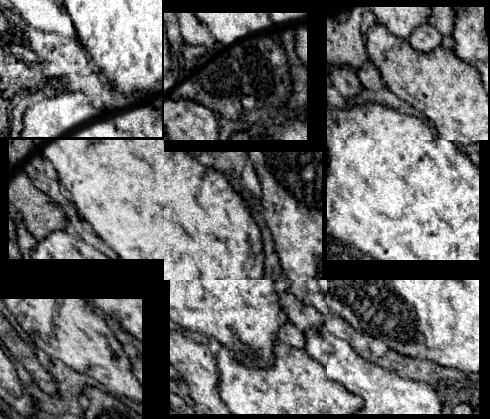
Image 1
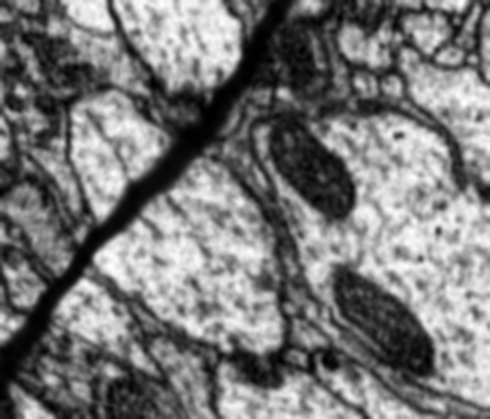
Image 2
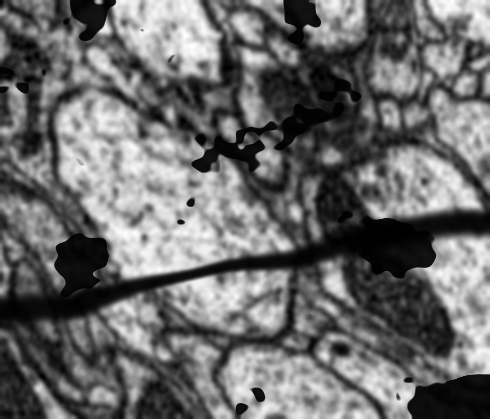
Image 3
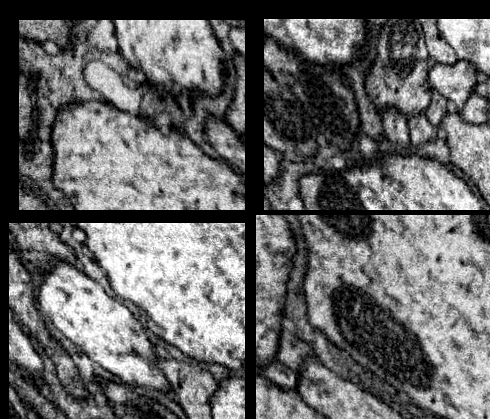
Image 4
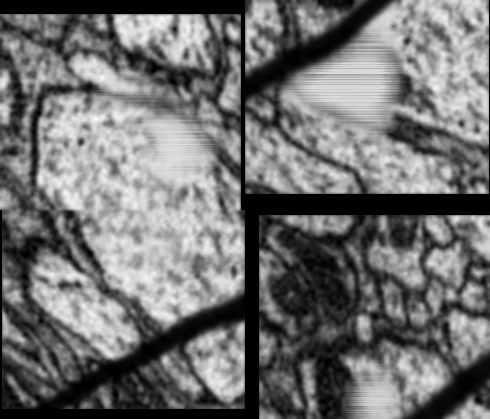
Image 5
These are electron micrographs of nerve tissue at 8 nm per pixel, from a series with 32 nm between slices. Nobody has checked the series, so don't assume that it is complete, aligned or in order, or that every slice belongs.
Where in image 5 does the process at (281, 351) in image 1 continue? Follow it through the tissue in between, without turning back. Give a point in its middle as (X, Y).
(233, 358)

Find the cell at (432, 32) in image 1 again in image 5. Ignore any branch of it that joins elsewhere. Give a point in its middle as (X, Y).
(472, 296)

